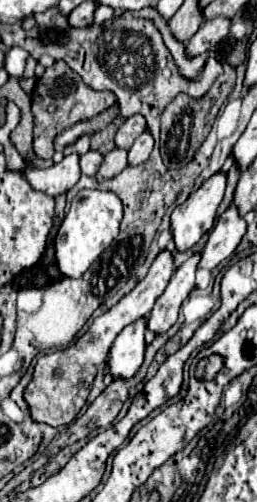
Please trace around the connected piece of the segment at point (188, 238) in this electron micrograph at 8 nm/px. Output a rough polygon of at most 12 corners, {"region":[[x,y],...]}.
{"region":[[227,173],[211,175],[175,207],[177,251],[191,249],[213,227]]}

